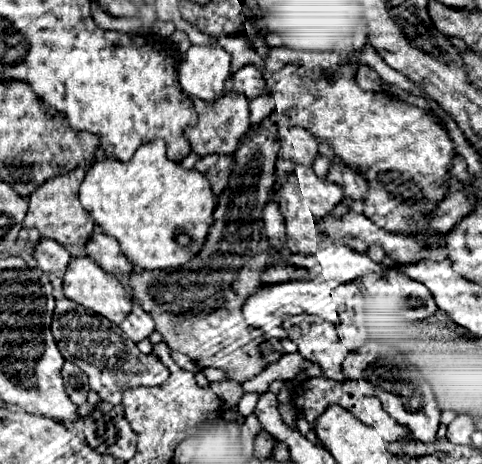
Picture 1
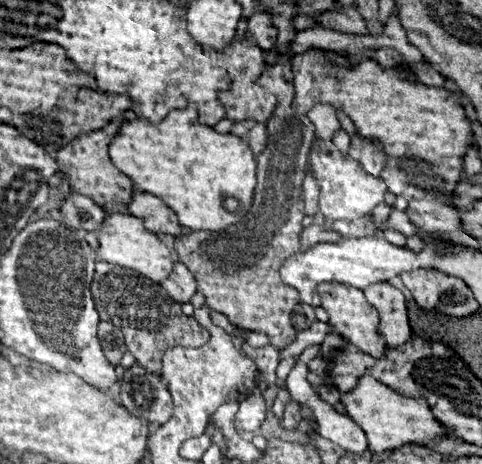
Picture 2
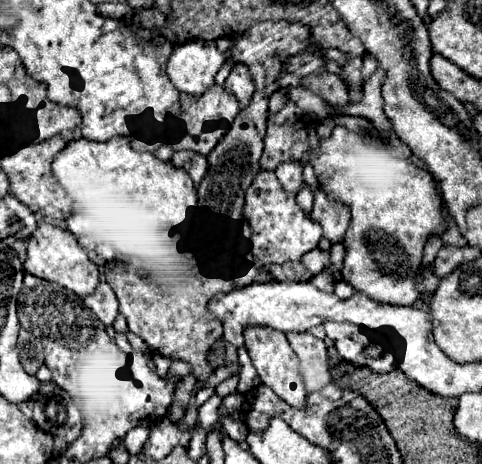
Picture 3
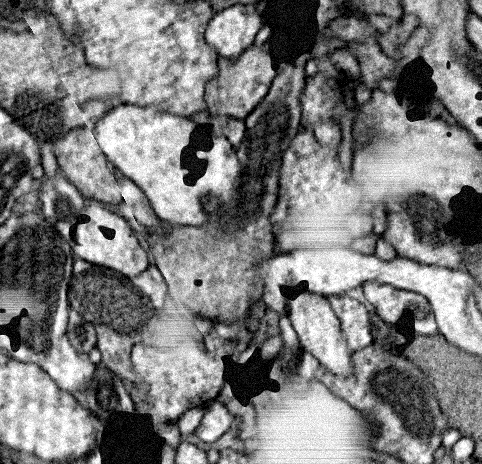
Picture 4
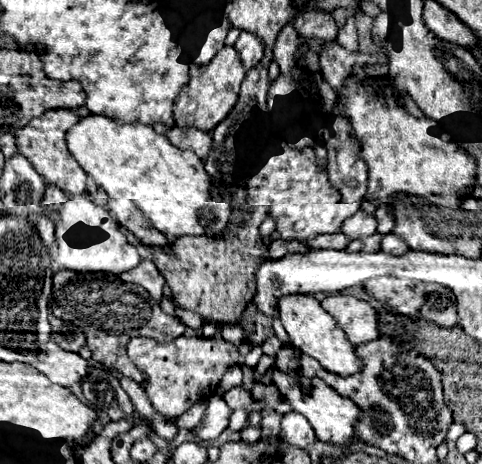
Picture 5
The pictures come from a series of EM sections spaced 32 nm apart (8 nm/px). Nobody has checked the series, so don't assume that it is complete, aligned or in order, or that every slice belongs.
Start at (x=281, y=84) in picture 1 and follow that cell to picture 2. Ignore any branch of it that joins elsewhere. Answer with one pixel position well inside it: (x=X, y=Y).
(x=426, y=131)

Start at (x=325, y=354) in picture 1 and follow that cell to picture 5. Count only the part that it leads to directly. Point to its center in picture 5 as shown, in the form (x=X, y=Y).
(x=311, y=330)

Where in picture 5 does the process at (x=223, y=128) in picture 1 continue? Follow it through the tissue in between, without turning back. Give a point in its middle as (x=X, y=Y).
(x=211, y=94)

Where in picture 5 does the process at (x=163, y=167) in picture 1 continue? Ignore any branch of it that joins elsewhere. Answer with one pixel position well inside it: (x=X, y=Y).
(x=161, y=190)

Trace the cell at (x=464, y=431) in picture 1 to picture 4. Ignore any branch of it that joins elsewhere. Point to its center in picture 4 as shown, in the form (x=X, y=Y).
(x=464, y=450)

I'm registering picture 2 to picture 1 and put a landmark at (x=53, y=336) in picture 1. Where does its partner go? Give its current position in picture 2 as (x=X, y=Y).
(x=91, y=298)

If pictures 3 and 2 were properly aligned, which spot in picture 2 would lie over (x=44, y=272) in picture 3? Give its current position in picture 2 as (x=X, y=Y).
(x=116, y=259)

